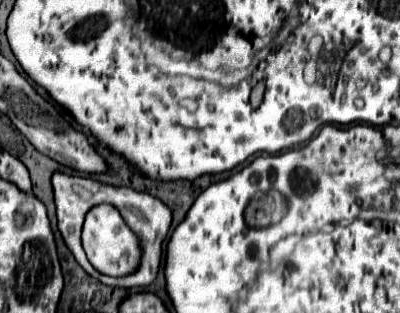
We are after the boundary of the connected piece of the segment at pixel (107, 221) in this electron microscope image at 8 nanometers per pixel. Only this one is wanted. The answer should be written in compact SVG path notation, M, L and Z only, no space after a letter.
M110 204L94 206L84 222L82 230L82 246L90 264L106 276L126 276L136 272L142 260L142 244L140 238L130 230L120 212Z

